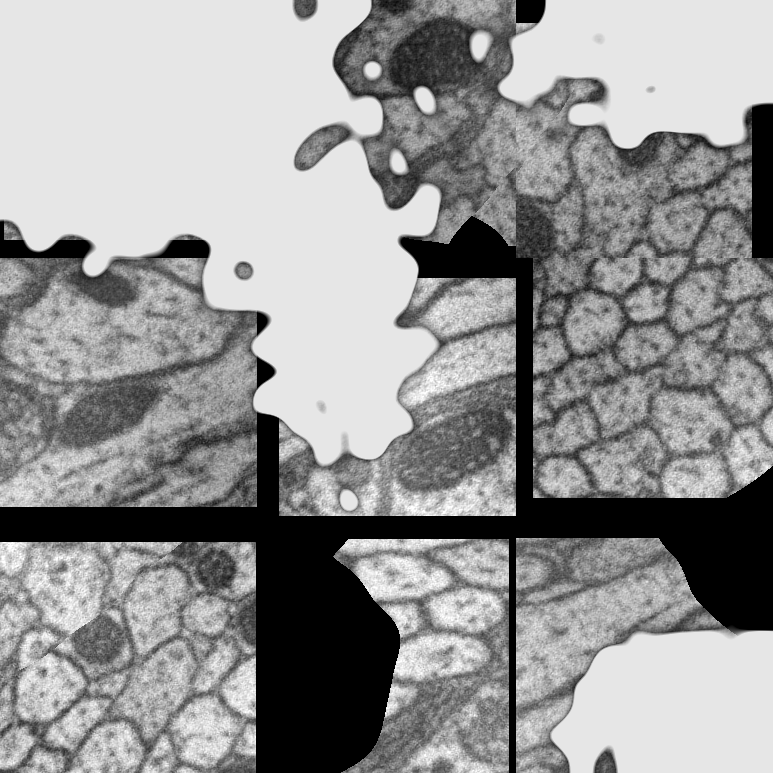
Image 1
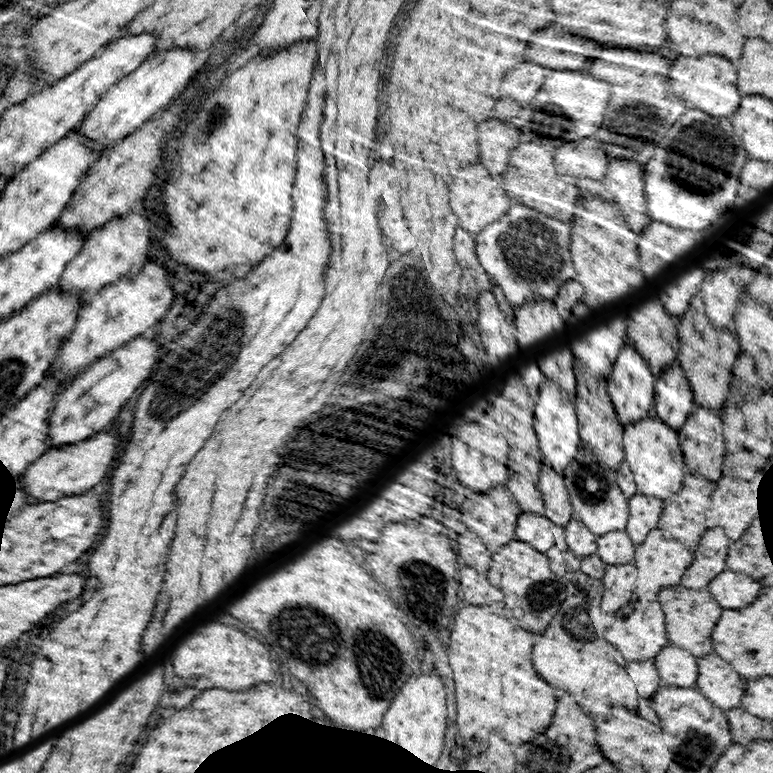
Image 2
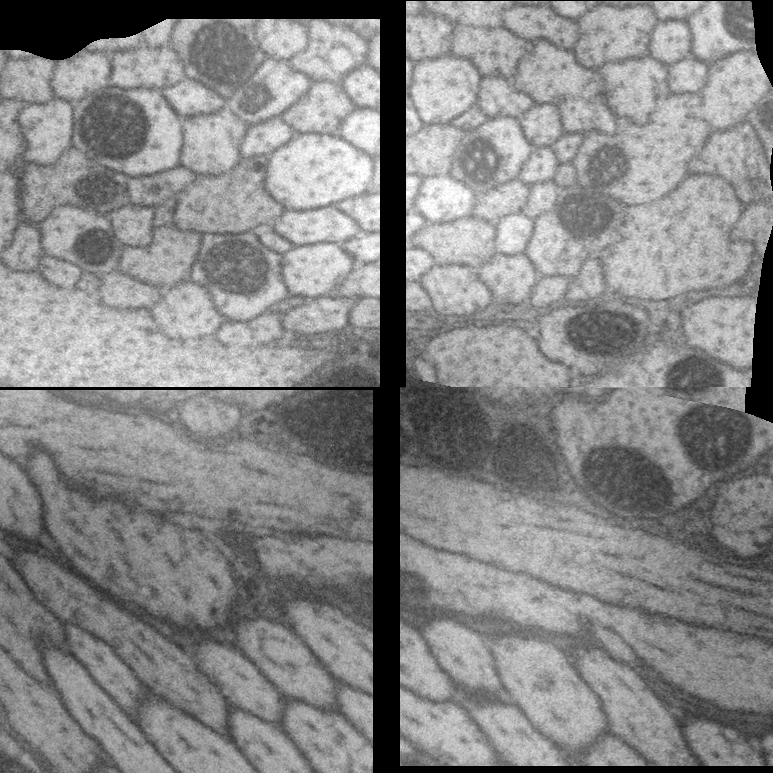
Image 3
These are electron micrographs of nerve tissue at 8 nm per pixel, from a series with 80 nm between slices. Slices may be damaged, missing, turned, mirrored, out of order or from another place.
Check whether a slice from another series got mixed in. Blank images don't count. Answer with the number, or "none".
none

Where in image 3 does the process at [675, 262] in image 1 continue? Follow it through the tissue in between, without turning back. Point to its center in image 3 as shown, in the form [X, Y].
[325, 105]

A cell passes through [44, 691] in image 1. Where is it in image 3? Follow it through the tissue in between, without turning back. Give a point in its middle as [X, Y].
[312, 270]

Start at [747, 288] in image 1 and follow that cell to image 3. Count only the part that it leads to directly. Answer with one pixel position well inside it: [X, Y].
[281, 36]

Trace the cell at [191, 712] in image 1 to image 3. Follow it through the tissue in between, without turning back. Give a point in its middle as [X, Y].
[212, 142]

